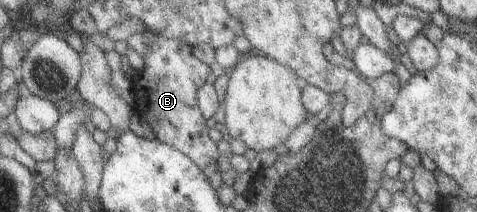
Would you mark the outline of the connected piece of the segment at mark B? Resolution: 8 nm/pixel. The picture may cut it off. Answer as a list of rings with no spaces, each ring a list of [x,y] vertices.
[[[147,31],[143,32],[143,68],[136,72],[136,77],[131,81],[136,95],[133,110],[147,122],[155,139],[190,158],[209,178],[218,171],[216,160],[219,154],[215,142],[209,138],[209,128],[196,105],[196,90],[209,76],[209,65],[197,60],[188,44],[153,32],[147,34]]]

